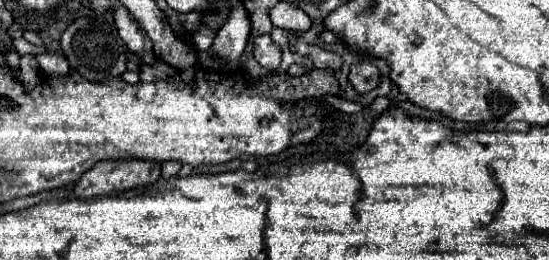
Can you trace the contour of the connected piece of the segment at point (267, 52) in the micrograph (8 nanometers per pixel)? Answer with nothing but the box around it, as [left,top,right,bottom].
[254,34,282,70]

